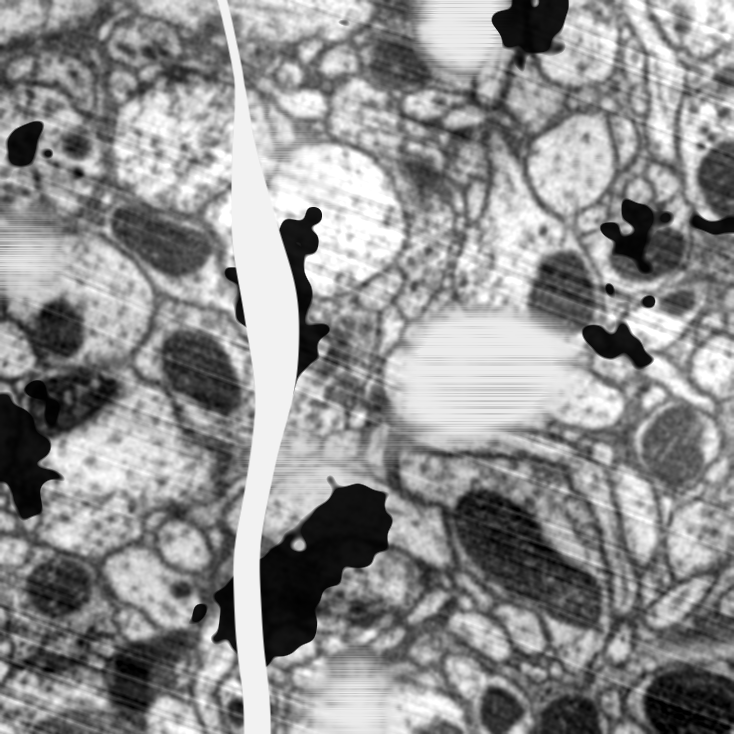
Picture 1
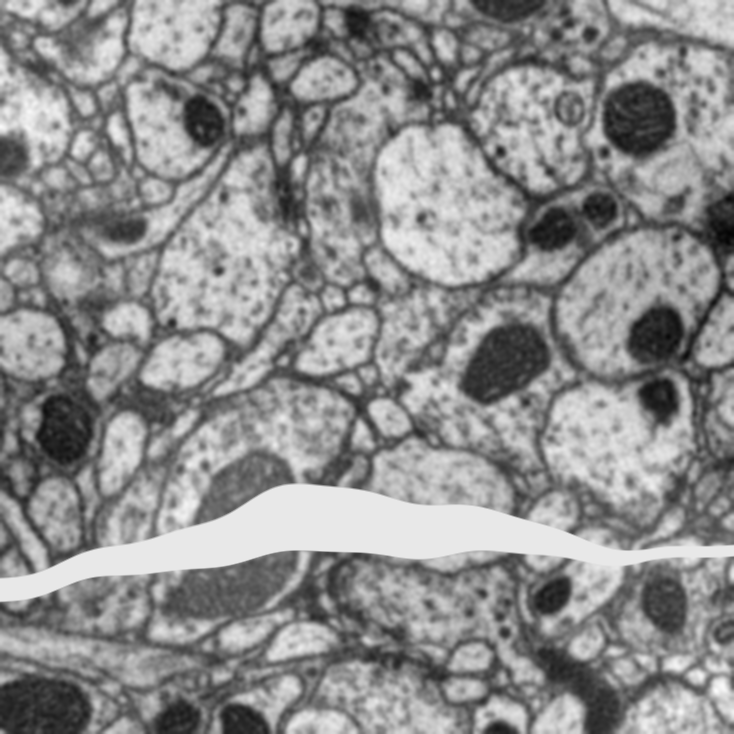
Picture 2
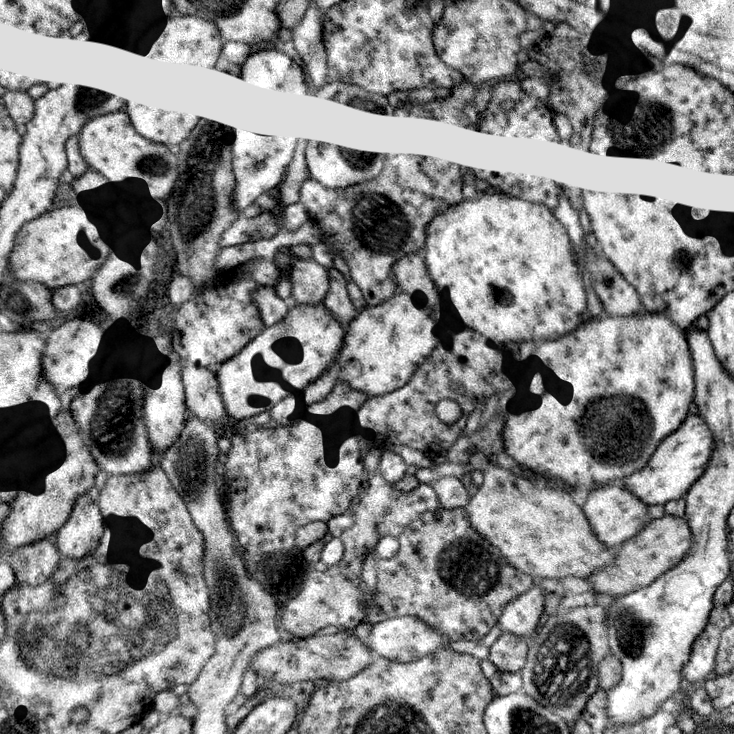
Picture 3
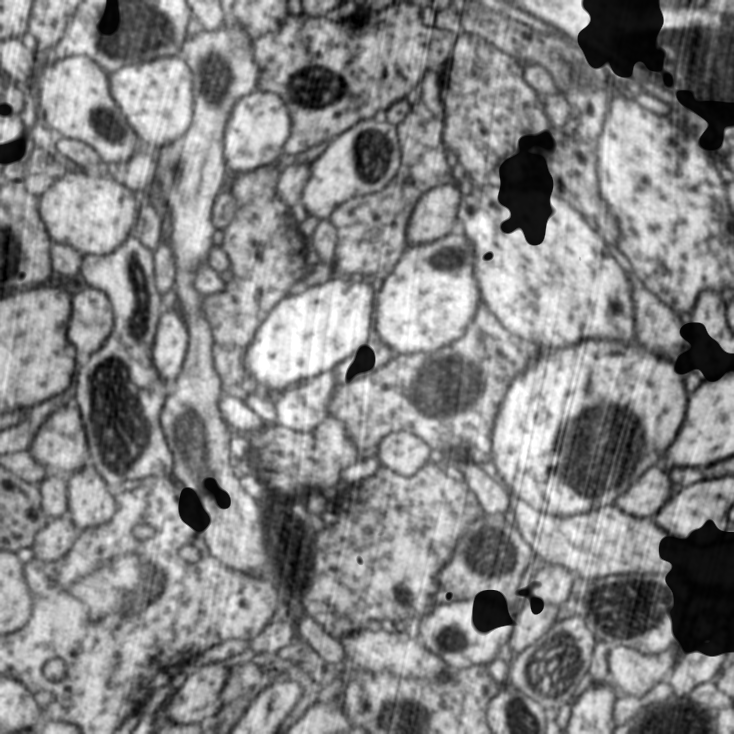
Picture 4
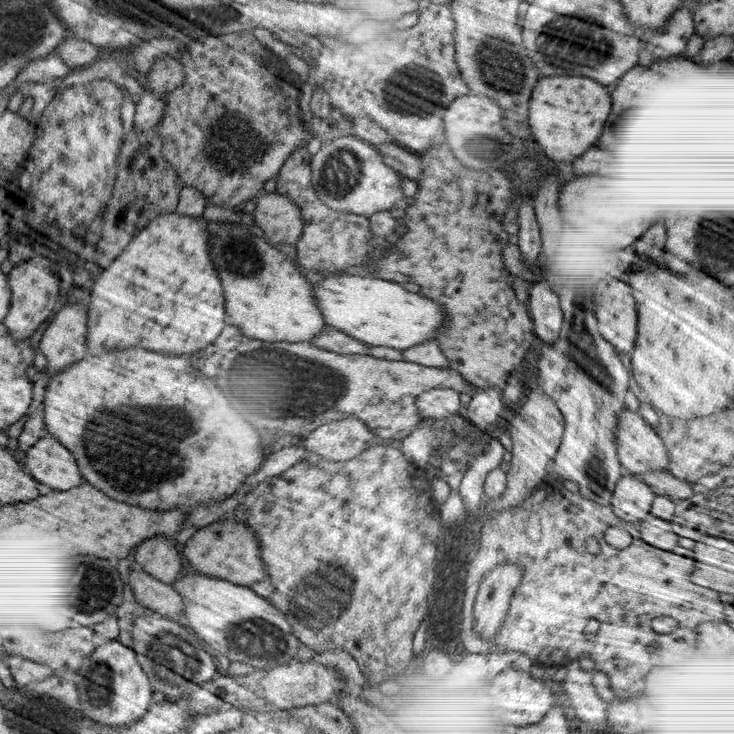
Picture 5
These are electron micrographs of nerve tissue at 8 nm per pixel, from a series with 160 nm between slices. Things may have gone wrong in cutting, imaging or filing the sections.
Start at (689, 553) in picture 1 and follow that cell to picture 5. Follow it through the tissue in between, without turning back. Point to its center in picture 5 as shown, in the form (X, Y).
(632, 499)

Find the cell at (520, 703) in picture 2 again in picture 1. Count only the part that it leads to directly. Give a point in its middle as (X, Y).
(234, 699)

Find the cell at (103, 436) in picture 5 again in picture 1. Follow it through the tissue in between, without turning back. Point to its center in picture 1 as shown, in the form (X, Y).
(86, 305)

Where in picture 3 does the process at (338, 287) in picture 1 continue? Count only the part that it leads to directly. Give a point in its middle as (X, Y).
(505, 269)

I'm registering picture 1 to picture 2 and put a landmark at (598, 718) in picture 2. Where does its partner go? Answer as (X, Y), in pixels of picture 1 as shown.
(117, 708)

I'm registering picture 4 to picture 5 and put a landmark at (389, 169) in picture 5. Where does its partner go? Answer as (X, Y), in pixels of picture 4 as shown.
(330, 164)

